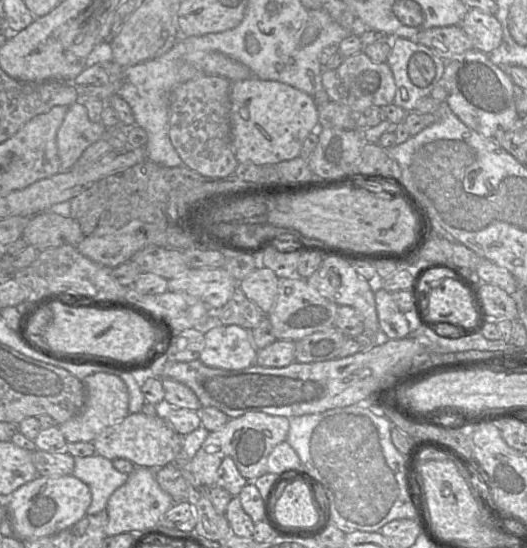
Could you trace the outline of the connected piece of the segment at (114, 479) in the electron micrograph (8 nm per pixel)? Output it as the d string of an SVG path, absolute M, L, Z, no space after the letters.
M98 454L74 459L72 475L86 483L92 494L87 515L99 513L106 509L110 496L126 483L129 474L118 471L111 460Z

